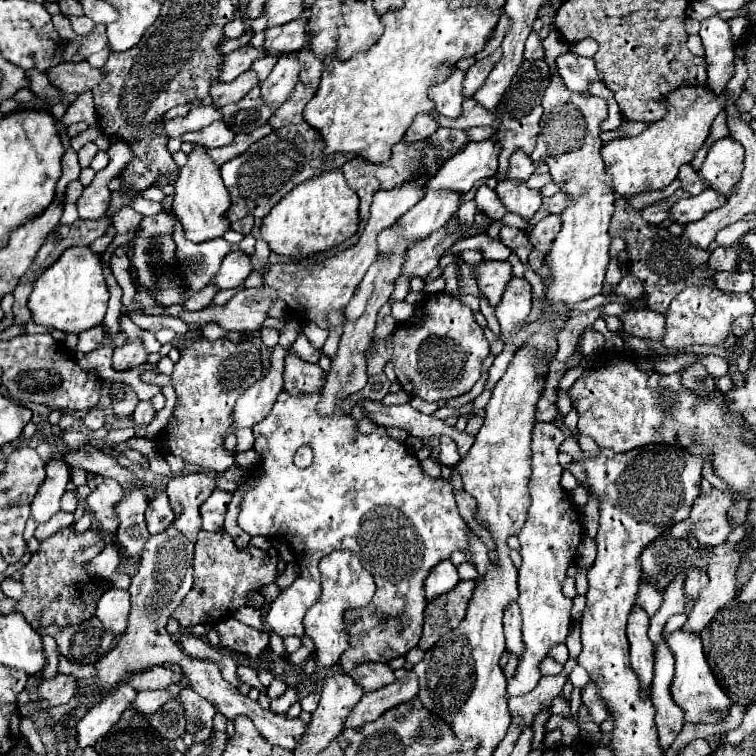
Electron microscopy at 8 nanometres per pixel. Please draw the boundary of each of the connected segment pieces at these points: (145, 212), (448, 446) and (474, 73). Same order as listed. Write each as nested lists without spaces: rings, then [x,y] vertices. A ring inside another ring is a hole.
[[[139,196],[134,200],[132,203],[132,208],[136,210],[136,212],[142,214],[144,217],[155,215],[162,211],[162,203],[150,201],[144,199],[143,197]]]
[[[440,436],[440,456],[438,456],[438,460],[444,466],[452,466],[452,464],[456,464],[456,460],[460,460],[460,456],[456,452],[456,444],[448,436]]]
[[[496,50],[494,54],[482,58],[482,60],[476,60],[468,72],[466,72],[466,78],[464,78],[464,96],[472,96],[482,84],[484,80],[488,78],[488,72],[492,70],[492,64],[496,64],[496,56],[500,56],[500,50]]]

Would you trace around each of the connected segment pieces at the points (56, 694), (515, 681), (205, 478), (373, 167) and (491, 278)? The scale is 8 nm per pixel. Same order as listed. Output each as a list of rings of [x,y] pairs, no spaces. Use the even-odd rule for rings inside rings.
[[[58,674],[54,680],[42,680],[38,684],[38,694],[40,694],[40,700],[48,702],[46,710],[62,706],[76,694],[76,678]]]
[[[552,422],[536,424],[532,432],[532,476],[528,482],[530,508],[524,528],[516,534],[520,540],[522,566],[518,568],[518,604],[522,610],[522,642],[524,652],[516,666],[516,672],[508,678],[506,700],[524,696],[536,688],[542,678],[540,662],[550,648],[562,644],[570,630],[572,600],[562,594],[566,570],[574,562],[576,548],[582,538],[582,524],[578,510],[570,504],[568,494],[560,488],[562,466],[558,464],[558,446],[564,440],[564,432]]]
[[[204,472],[180,474],[168,482],[168,496],[176,514],[176,528],[180,528],[192,542],[200,532],[200,504],[214,492],[216,480]]]
[[[400,140],[394,148],[392,148],[392,156],[388,162],[382,162],[382,164],[370,164],[368,160],[364,158],[354,158],[350,162],[346,162],[342,166],[344,170],[344,176],[348,180],[348,186],[352,186],[352,190],[358,194],[360,198],[360,220],[368,220],[368,214],[370,214],[370,204],[372,204],[372,198],[378,190],[392,190],[408,180],[416,180],[416,178],[432,178],[440,168],[442,168],[444,160],[440,160],[440,150],[428,140],[418,140],[418,142],[406,142],[406,140]]]
[[[480,262],[478,264],[478,288],[488,298],[492,306],[498,306],[502,294],[512,280],[512,266],[510,262]]]

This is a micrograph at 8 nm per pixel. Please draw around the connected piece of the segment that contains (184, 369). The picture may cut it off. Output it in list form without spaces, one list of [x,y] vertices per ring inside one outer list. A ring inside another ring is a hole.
[[[188,338],[180,350],[180,360],[174,364],[172,374],[172,386],[178,392],[178,404],[174,410],[176,426],[166,426],[166,432],[156,438],[158,452],[180,456],[186,462],[214,472],[226,472],[234,464],[234,456],[222,448],[222,436],[228,430],[234,402],[262,376],[264,366],[260,360],[260,350],[250,340],[232,342],[228,338]]]

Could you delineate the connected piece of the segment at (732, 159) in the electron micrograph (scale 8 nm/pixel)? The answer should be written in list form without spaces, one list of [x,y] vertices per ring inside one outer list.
[[[732,138],[718,140],[698,170],[700,178],[722,196],[730,196],[734,186],[740,182],[744,170],[744,148],[736,144]]]

